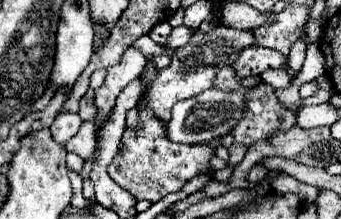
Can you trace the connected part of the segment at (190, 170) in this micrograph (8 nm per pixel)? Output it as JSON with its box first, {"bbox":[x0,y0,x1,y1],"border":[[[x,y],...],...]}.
{"bbox":[109,101,215,203],"border":[[[139,101],[137,109],[139,109],[141,127],[137,131],[127,129],[123,133],[123,139],[121,139],[123,147],[117,153],[117,157],[113,159],[113,163],[109,165],[109,177],[119,187],[123,187],[131,195],[135,195],[137,199],[147,199],[147,201],[155,203],[161,197],[165,197],[173,191],[179,191],[197,173],[209,171],[211,169],[209,159],[215,155],[215,151],[207,145],[171,143],[165,137],[165,125],[161,125],[161,121],[153,121],[153,117],[149,117],[149,109],[141,109],[141,101]]]}

